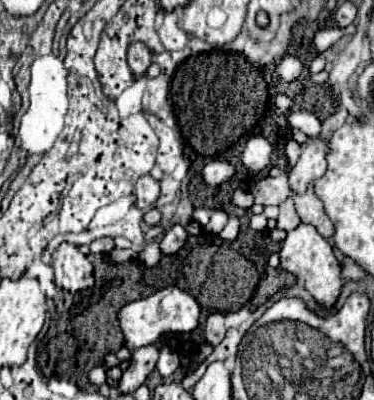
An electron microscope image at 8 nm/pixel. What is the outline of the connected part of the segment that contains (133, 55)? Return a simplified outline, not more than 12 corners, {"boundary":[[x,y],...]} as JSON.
{"boundary":[[141,41],[127,49],[135,77],[145,75],[151,65],[151,51]]}

